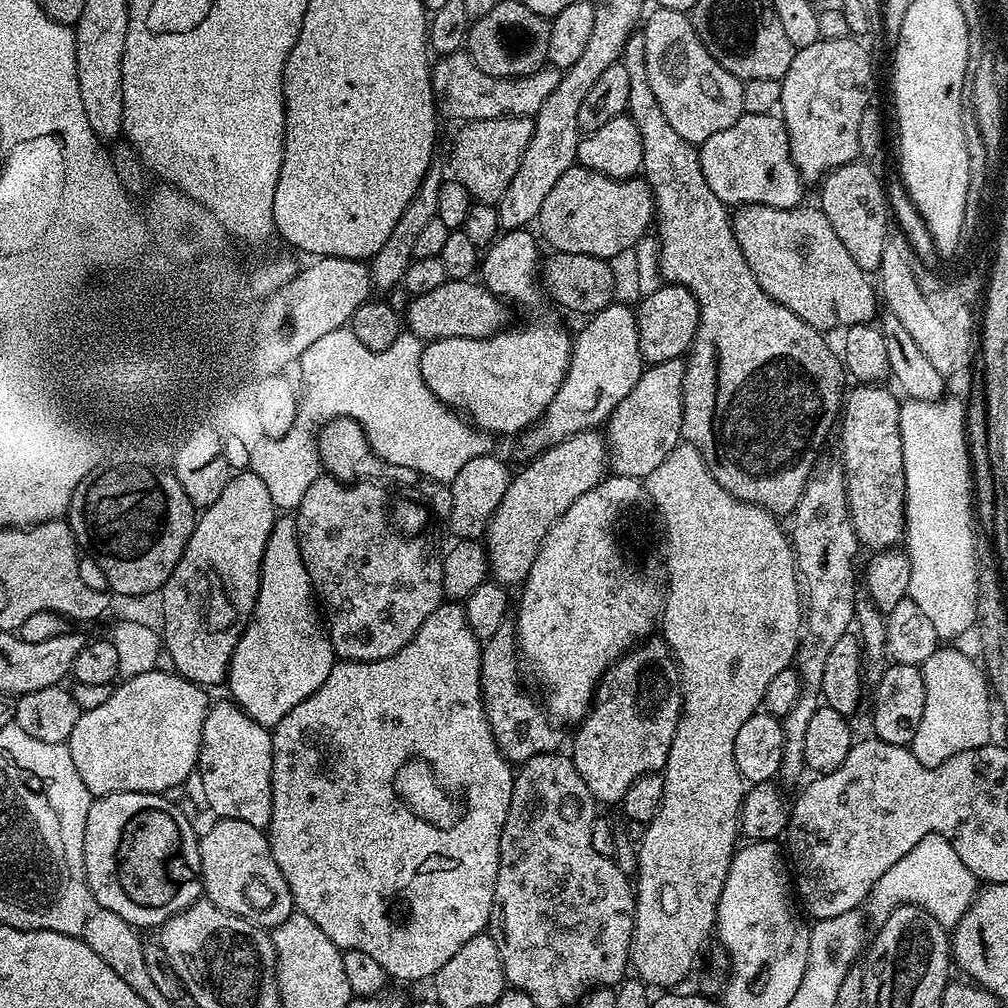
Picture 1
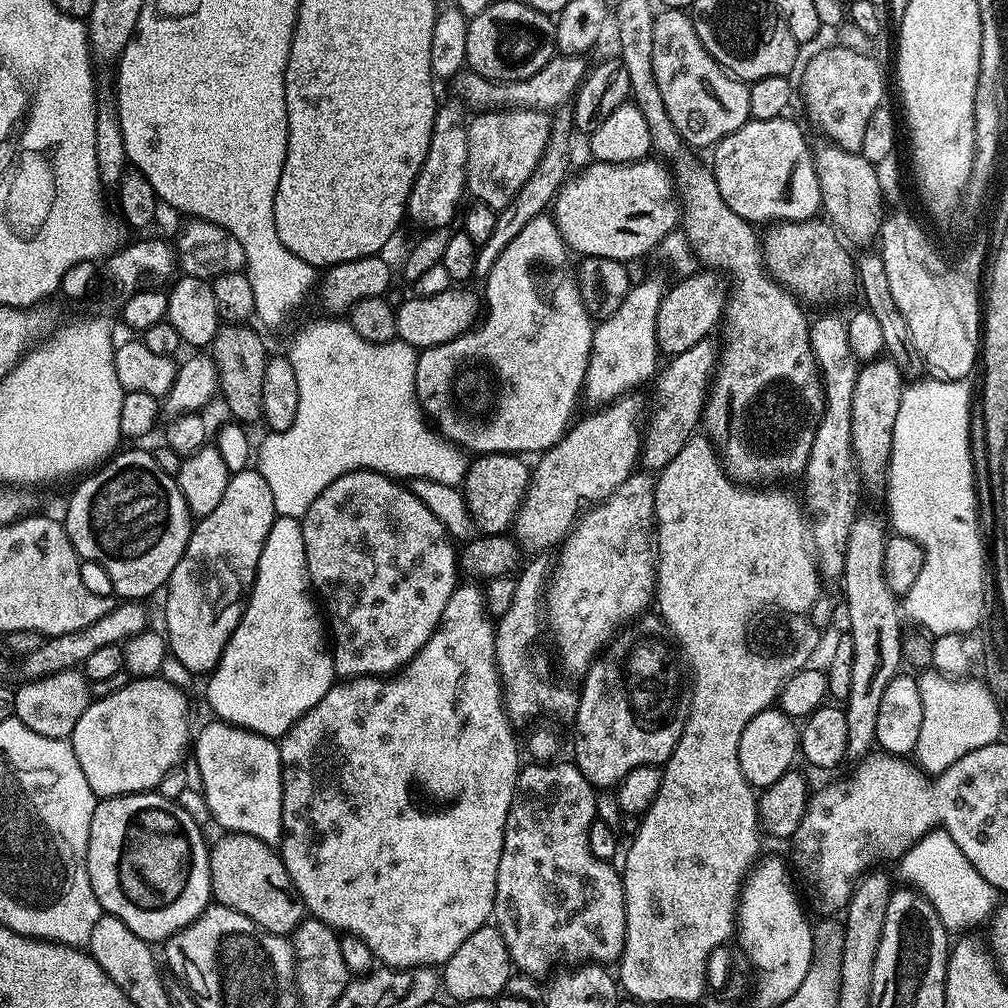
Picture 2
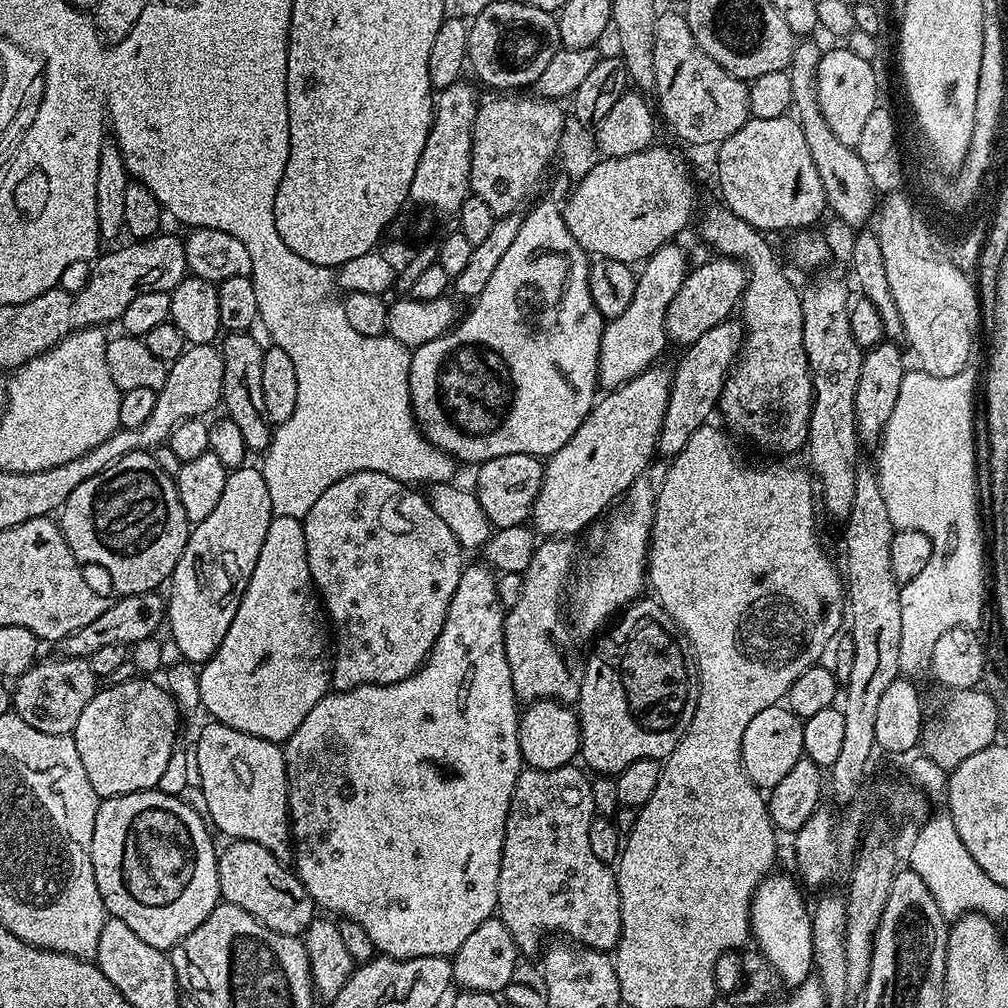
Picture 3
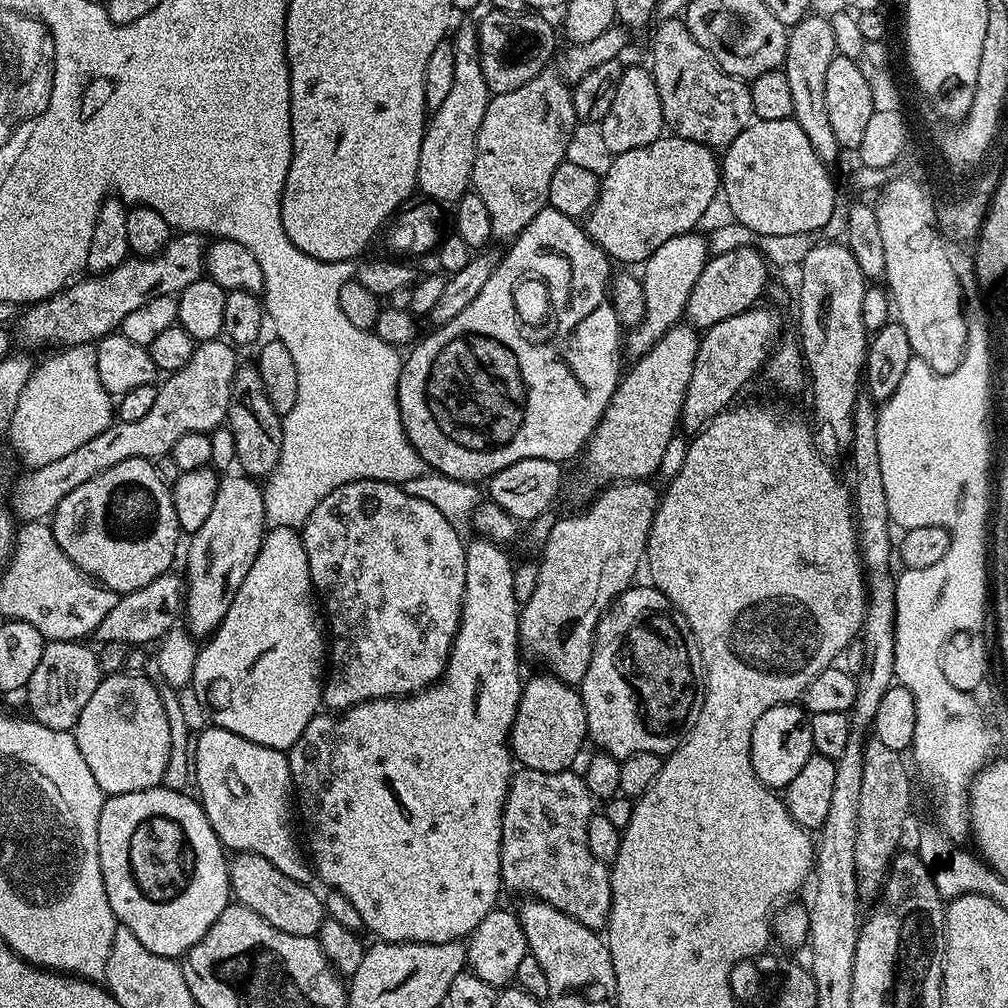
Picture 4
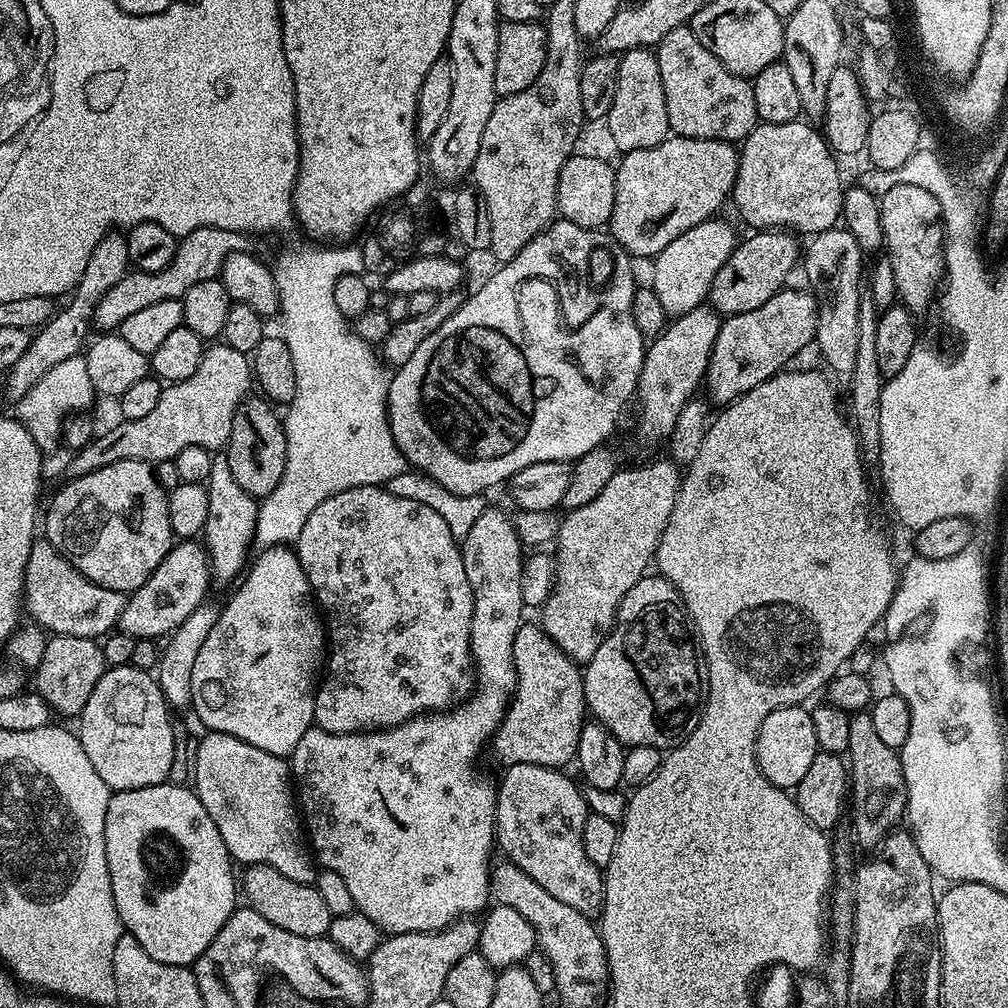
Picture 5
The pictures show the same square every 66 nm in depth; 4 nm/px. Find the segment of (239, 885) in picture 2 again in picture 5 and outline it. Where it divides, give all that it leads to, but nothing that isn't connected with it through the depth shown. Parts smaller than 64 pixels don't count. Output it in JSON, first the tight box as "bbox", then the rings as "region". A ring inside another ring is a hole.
{"bbox":[242,864,332,938],"region":[[[249,864],[243,869],[242,896],[247,907],[254,909],[266,922],[274,922],[282,930],[290,930],[290,934],[298,934],[302,938],[327,937],[332,915],[322,902],[322,894],[310,884],[299,884],[294,878],[286,878],[286,874],[278,874],[274,866],[265,864]]]}

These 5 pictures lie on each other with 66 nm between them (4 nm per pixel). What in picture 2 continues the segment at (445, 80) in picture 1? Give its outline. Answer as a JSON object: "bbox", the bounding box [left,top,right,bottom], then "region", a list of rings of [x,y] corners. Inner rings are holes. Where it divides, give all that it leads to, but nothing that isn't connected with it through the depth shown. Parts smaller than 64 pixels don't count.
{"bbox":[450,54,586,113],"region":[[[559,54],[550,58],[538,74],[530,74],[530,78],[521,80],[491,80],[482,78],[477,72],[471,70],[461,70],[451,77],[450,84],[456,91],[455,99],[459,101],[465,109],[473,113],[482,112],[506,112],[513,108],[522,110],[534,110],[535,112],[551,113],[565,105],[580,88],[581,81],[586,75],[586,62],[584,56],[561,56]]]}

